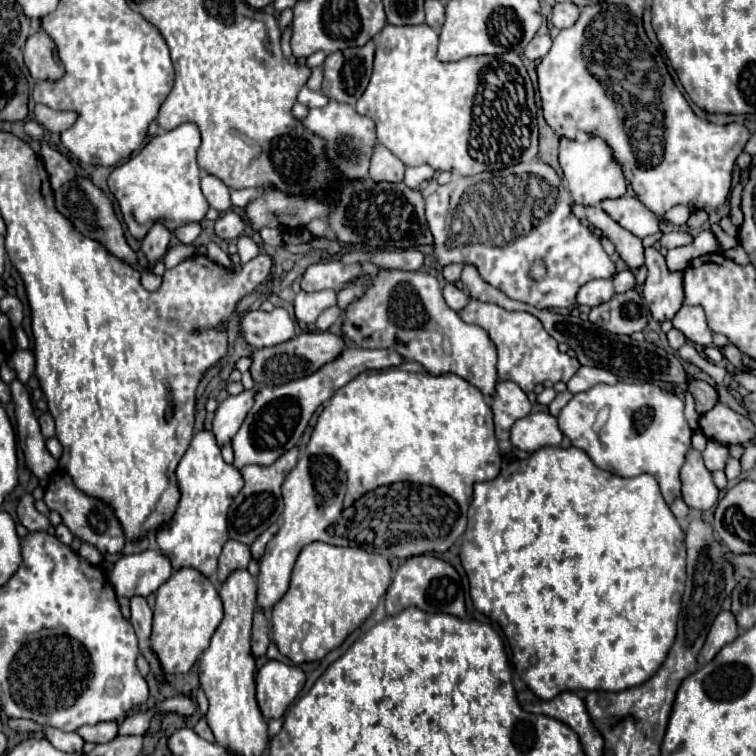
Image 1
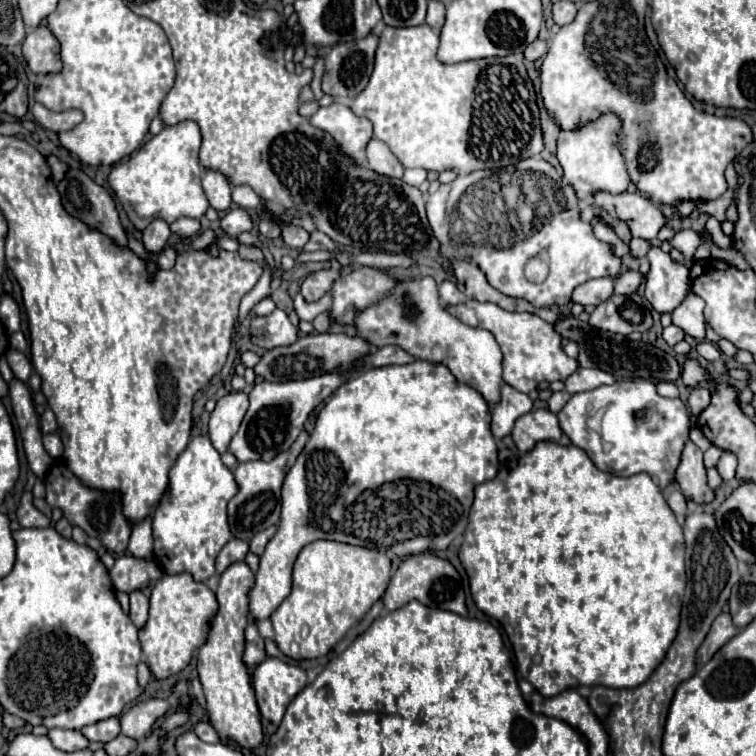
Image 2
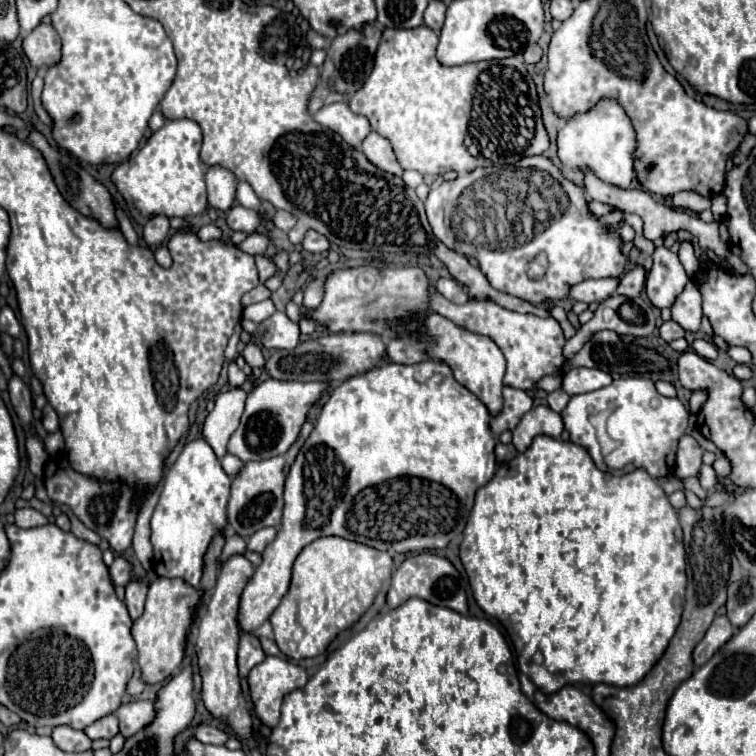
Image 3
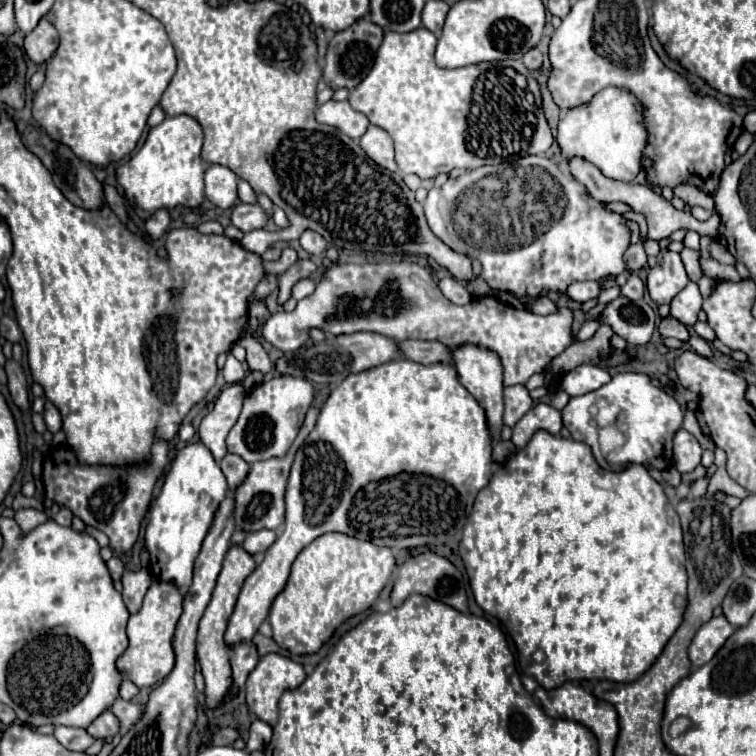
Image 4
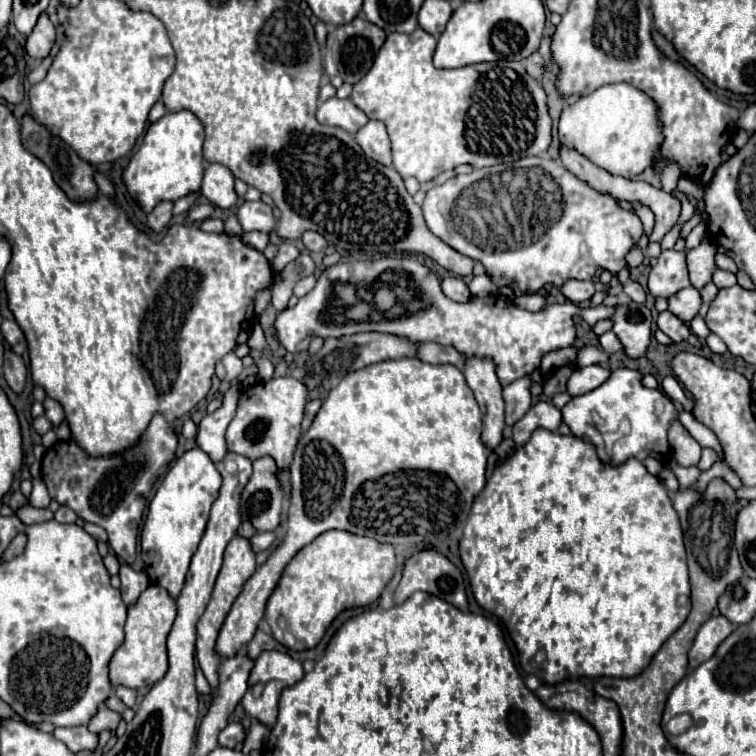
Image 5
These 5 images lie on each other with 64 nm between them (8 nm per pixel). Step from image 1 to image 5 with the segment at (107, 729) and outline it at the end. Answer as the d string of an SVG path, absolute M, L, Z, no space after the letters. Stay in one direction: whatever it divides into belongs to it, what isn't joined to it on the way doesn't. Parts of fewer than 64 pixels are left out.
M102 706L102 708L100 708L100 712L96 712L96 716L90 720L88 730L90 730L90 732L94 732L94 734L100 734L102 730L114 732L114 730L116 730L116 726L118 726L118 722L120 722L120 714L116 714L116 712L112 712L110 708Z

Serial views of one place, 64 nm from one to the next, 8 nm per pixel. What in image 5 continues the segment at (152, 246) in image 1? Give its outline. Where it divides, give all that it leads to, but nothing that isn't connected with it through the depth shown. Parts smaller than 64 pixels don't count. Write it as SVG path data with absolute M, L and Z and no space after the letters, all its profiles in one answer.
M160 202L150 214L148 214L148 226L154 232L162 232L164 226L170 222L172 218L172 202Z

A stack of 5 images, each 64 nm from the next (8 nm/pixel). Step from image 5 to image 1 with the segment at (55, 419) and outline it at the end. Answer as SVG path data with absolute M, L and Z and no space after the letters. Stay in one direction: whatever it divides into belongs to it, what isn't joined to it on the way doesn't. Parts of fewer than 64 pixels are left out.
M46 412L46 414L42 414L38 418L38 422L40 422L40 428L42 428L42 436L52 438L54 436L54 420L52 420L52 416Z

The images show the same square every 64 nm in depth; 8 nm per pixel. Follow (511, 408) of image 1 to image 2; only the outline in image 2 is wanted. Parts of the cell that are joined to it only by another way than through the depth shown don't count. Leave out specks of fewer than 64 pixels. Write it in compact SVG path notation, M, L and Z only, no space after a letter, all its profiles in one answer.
M502 384L502 398L492 408L492 434L494 434L494 438L502 440L504 436L508 436L512 432L514 422L520 416L528 414L530 410L532 410L532 400L524 392L512 388L510 384Z

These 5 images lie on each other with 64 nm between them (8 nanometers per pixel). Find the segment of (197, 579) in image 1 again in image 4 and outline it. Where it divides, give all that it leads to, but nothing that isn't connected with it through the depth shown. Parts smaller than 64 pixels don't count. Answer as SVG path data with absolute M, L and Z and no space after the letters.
M156 580L144 598L144 604L138 614L132 614L128 620L128 638L130 646L124 652L124 656L118 660L120 670L136 684L136 686L154 686L162 682L174 668L176 654L174 654L174 632L176 624L182 616L182 604L184 604L184 594L178 590L174 582L162 582Z

